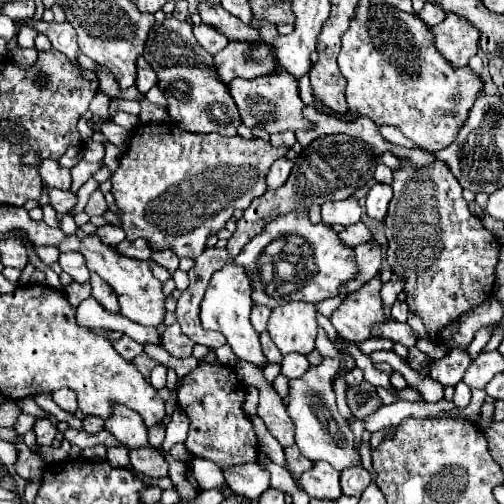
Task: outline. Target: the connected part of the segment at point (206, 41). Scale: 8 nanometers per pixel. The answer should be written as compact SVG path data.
M196 25L194 27L194 37L198 39L198 43L208 51L208 53L218 53L220 49L224 49L228 45L228 39L224 35L220 35L214 27L210 25Z

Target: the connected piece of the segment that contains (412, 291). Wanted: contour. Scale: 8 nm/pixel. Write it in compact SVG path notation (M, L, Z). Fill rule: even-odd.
M398 157L398 161L400 167L394 169L392 181L394 197L384 219L388 239L386 261L394 275L404 277L408 311L418 315L426 331L436 337L440 329L492 295L498 239L468 211L462 187L448 165L434 161L418 169L406 157Z

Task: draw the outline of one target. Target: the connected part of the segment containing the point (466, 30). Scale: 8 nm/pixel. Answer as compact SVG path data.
M448 13L440 25L430 27L430 33L440 55L448 59L454 69L468 67L468 59L478 53L480 33L470 25L470 21L454 13Z

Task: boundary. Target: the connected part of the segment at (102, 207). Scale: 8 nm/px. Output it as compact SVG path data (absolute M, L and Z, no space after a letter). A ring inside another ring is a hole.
M98 189L98 191L94 191L94 193L90 195L90 203L86 205L84 211L86 211L88 215L102 215L102 213L106 211L106 207L108 207L108 205L106 205L106 201L104 201L104 195L102 195L100 189Z

